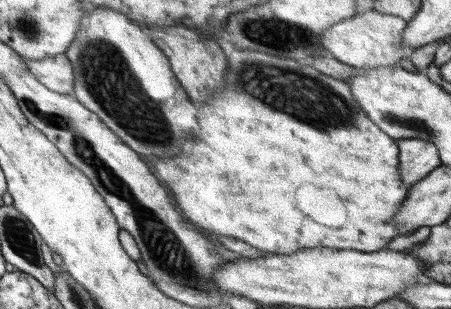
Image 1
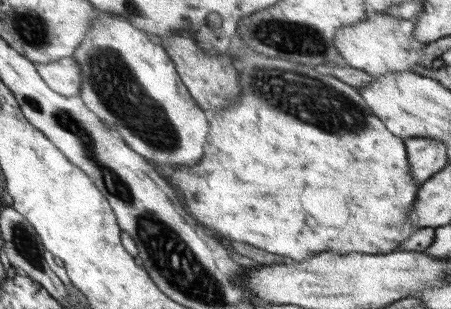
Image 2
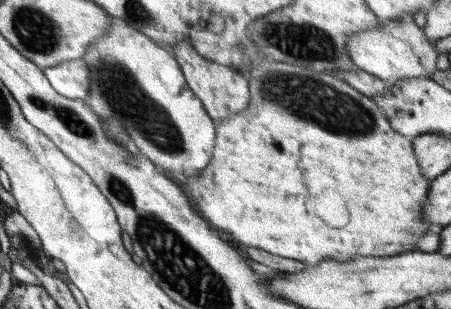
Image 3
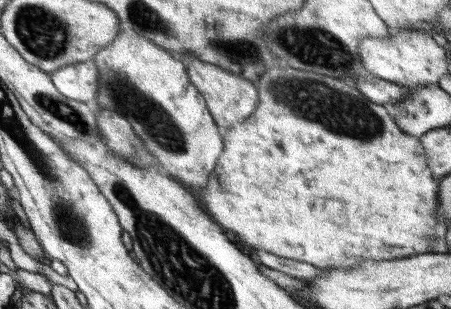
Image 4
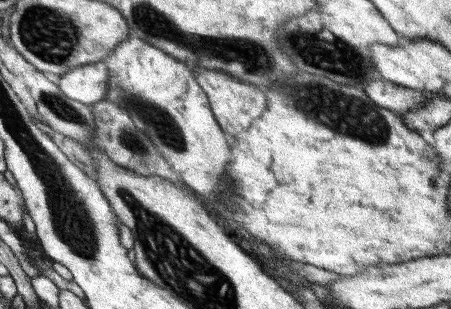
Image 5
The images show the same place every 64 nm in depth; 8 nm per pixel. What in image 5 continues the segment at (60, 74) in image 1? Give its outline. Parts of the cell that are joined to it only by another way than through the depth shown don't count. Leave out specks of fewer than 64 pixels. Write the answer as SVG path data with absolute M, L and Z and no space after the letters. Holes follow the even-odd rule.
M103 62L69 68L69 72L63 72L63 76L59 76L57 88L69 100L81 102L91 108L99 108L99 102L105 98L105 92L109 90L109 86L105 84L105 70L107 68Z

